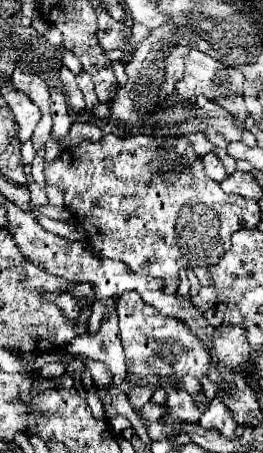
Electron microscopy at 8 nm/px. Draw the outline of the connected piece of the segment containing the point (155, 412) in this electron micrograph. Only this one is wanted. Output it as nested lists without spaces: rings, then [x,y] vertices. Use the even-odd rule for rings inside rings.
[[[147,403],[145,407],[143,407],[143,417],[147,417],[149,421],[157,421],[157,419],[161,419],[163,415],[167,413],[167,403]]]

